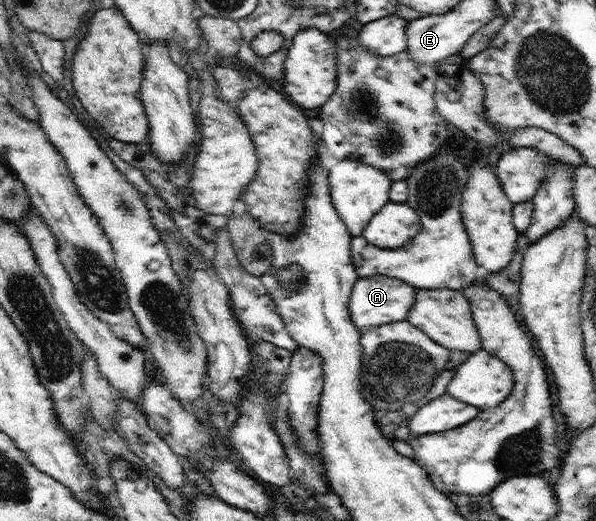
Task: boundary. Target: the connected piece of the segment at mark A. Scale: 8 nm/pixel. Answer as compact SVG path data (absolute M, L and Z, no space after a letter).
M387 275L361 277L355 283L348 305L351 322L357 326L359 333L363 333L371 326L406 320L409 309L415 303L415 293L417 293L415 288L399 278Z

